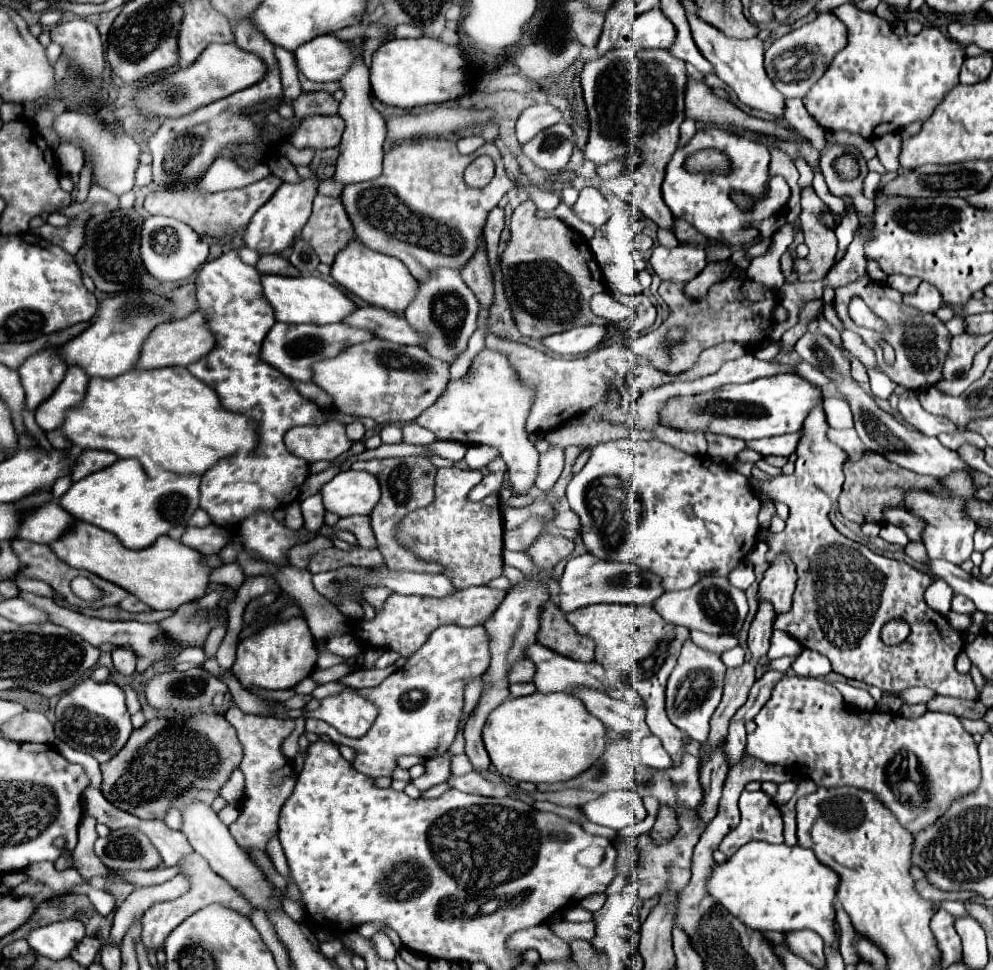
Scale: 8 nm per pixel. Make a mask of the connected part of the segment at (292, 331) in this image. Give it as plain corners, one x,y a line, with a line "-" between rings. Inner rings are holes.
275,323
271,331
267,333
263,347
261,347
261,361
269,363
271,367
279,369
283,375
295,381
311,381
311,363
317,363
321,359
335,357
343,347
349,347
351,343
363,343
367,339
373,339
373,335
365,329
353,329
345,323
333,323
333,325
287,325
287,323

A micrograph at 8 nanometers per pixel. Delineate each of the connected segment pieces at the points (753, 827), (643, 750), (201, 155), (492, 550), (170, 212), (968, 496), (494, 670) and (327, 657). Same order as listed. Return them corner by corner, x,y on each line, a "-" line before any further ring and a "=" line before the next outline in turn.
743,791
739,799
741,823
727,839
721,843
721,851
731,857
747,845
749,841
765,841
765,843
783,843
783,821
779,809
773,805
771,797
763,791
=
649,735
649,737
641,739
639,753
641,753
641,761
647,767
653,767
653,769
671,767
671,757
667,755
667,751
663,751
663,745
659,743
659,739
655,735
=
243,17
237,21
235,43
247,51
257,53
269,65
267,77
249,89
243,89
243,91
233,93
225,99
219,99
205,107
199,107
197,111
191,111
183,117
163,119
161,127
147,141
149,151
153,155
153,183
157,187
191,185
195,179
201,179
205,175
205,171
217,157
233,157
239,165
249,167
247,159
239,159
235,155
235,147
239,147
243,143
255,143
257,147
267,147
265,141
259,137
259,127
245,113
241,113
241,109
261,103
269,97
283,97
279,67
277,67
277,59
273,55
273,43
267,41
261,31
257,31
251,17
=
441,467
437,471
437,497
429,507
409,513
399,527
399,541
405,543
427,561
449,567
447,577
457,589
487,585
499,577
503,569
503,517
497,495
479,503
467,499
467,493
483,479
481,471
461,471
457,467
=
279,177
263,179
253,185
247,185
243,189
233,191
219,191
219,193
199,193
193,191
193,187
187,189
155,189
145,197
145,209
151,215
167,215
173,219
179,219
181,223
189,225
193,231
197,231
201,237
223,237
233,235
247,227
255,211
265,205
271,195
277,191
277,187
283,181
=
953,471
951,475
941,479
941,489
947,491
947,495
939,495
939,491
907,491
903,499
903,507
921,517
925,521
923,529
923,543
927,547
927,553
931,559
945,559
949,563
963,563
973,553
973,533
977,531
977,523
967,515
965,507
969,501
975,499
975,485
971,475
965,471
=
525,579
525,583
521,583
519,587
515,587
513,591
507,593
507,597
501,601
501,605
497,607
495,615
483,625
487,631
487,637
491,641
491,665
489,665
489,673
483,675
485,681
485,689
481,695
481,701
475,709
475,715
469,719
469,723
465,725
465,755
469,757
471,765
475,771
487,771
491,761
489,755
483,747
483,739
481,739
481,729
487,721
487,715
491,709
495,709
497,705
501,705
507,697
509,697
509,683
507,683
507,671
511,669
511,665
519,659
525,657
525,647
535,643
535,635
539,631
539,613
543,603
549,599
547,589
531,579
=
317,641
315,643
317,645
317,667
321,667
321,669
327,669
327,667
333,667
333,665
339,665
339,663
345,663
347,659
345,657
337,657
337,655
333,655
333,653
329,653
327,649
325,649
325,641

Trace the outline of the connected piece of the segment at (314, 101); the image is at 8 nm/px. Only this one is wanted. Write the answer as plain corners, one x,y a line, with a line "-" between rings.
303,91
291,105
299,119
309,115
337,115
339,107
339,103
327,91
309,91
309,93

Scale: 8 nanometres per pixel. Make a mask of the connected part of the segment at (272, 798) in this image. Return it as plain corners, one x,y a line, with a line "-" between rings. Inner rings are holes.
233,705
225,711
225,719
235,729
239,729
237,737
239,737
239,743
243,745
241,771
245,775
245,801
243,801
239,819
229,827
229,831
235,837
235,841
241,847
245,847
245,851
249,851
251,847
265,851
267,841
279,829
277,827
279,811
281,811
283,803
289,799
289,795
293,793
295,779
297,779
297,773
295,773
291,761
285,759
281,753
281,743
285,737
291,735
295,721
293,719
247,715
237,705

